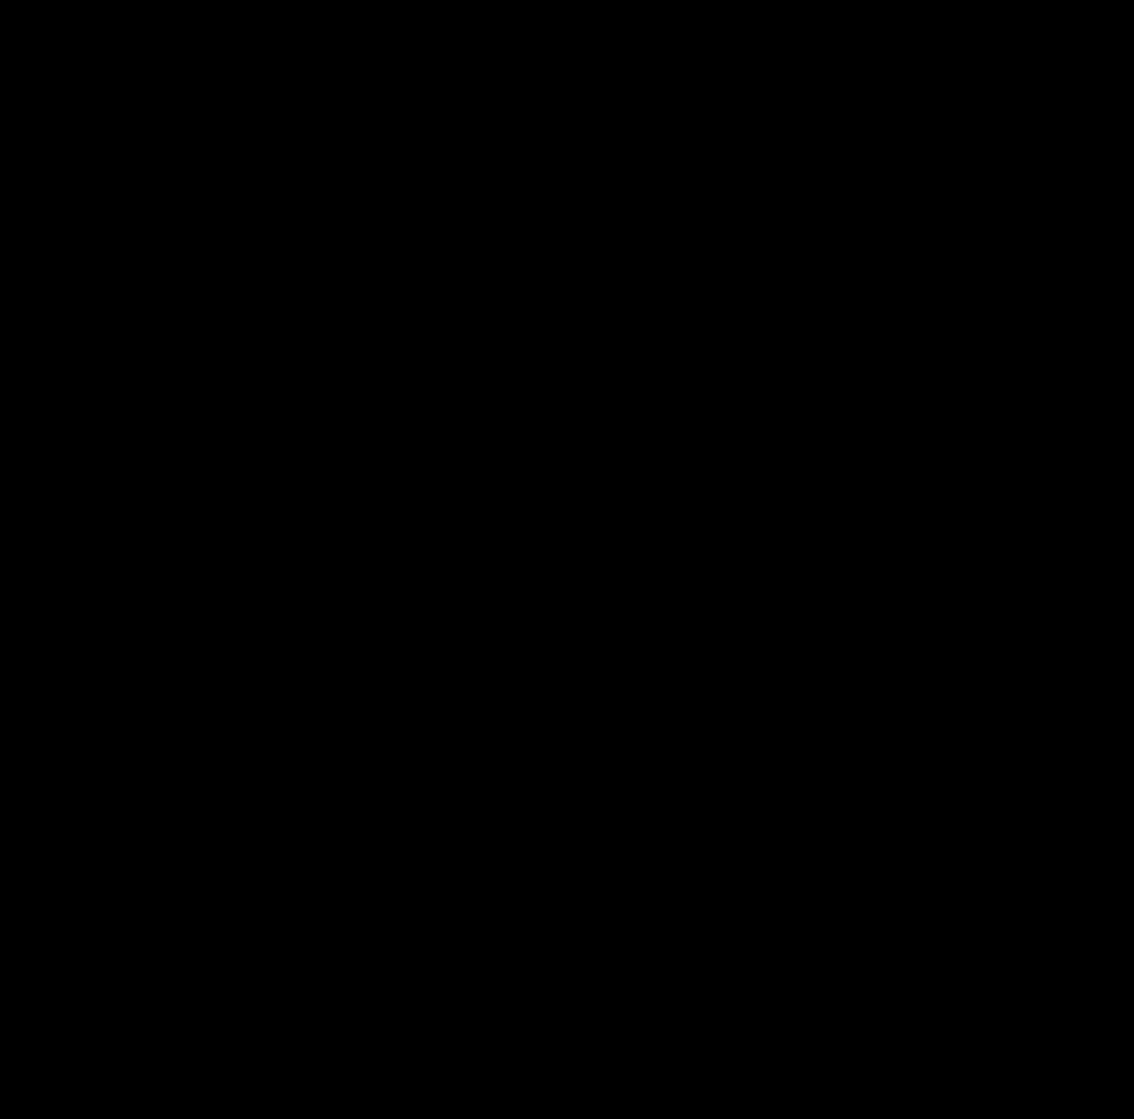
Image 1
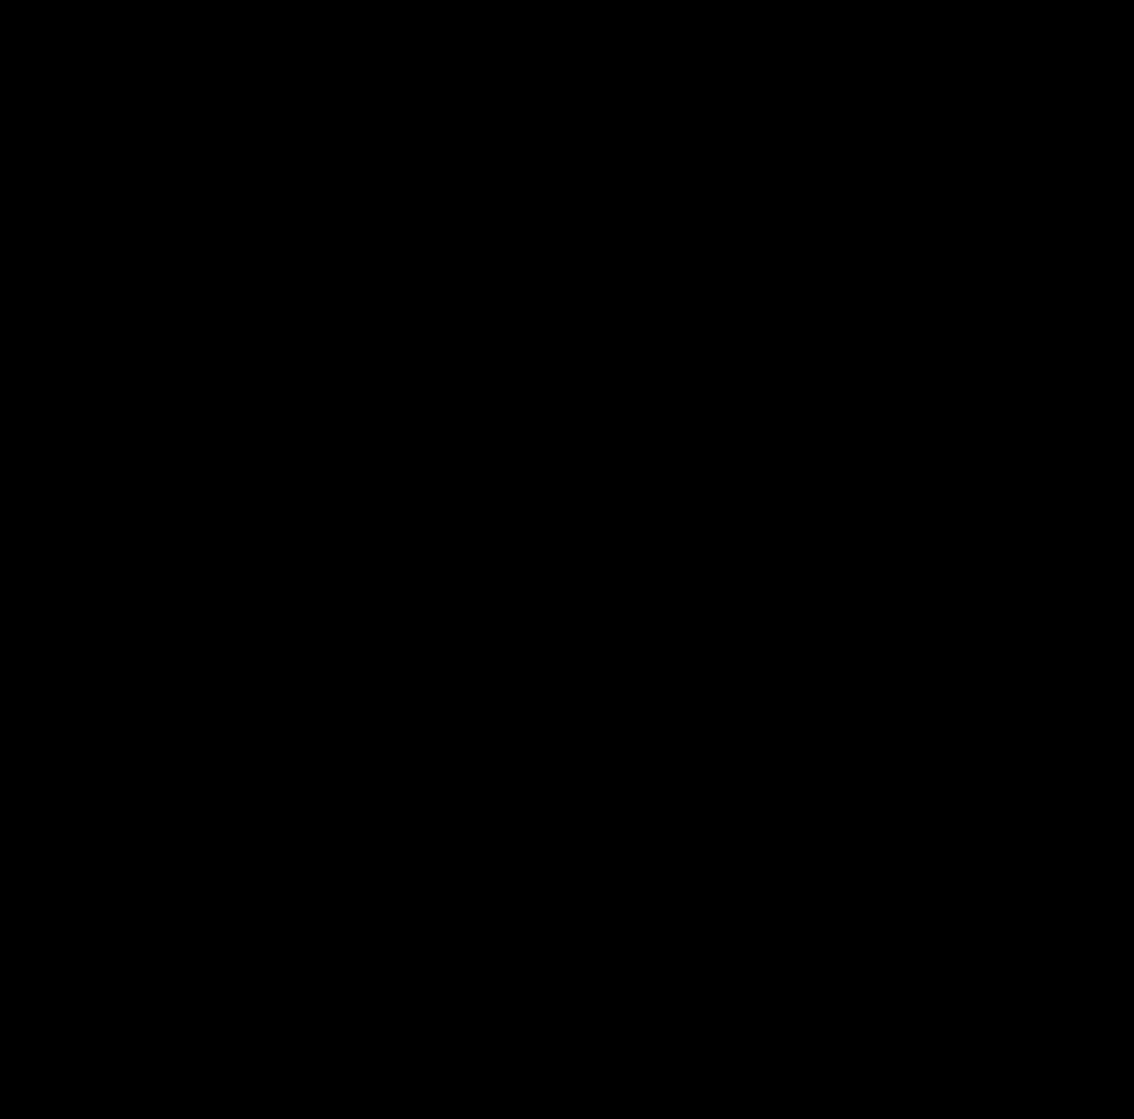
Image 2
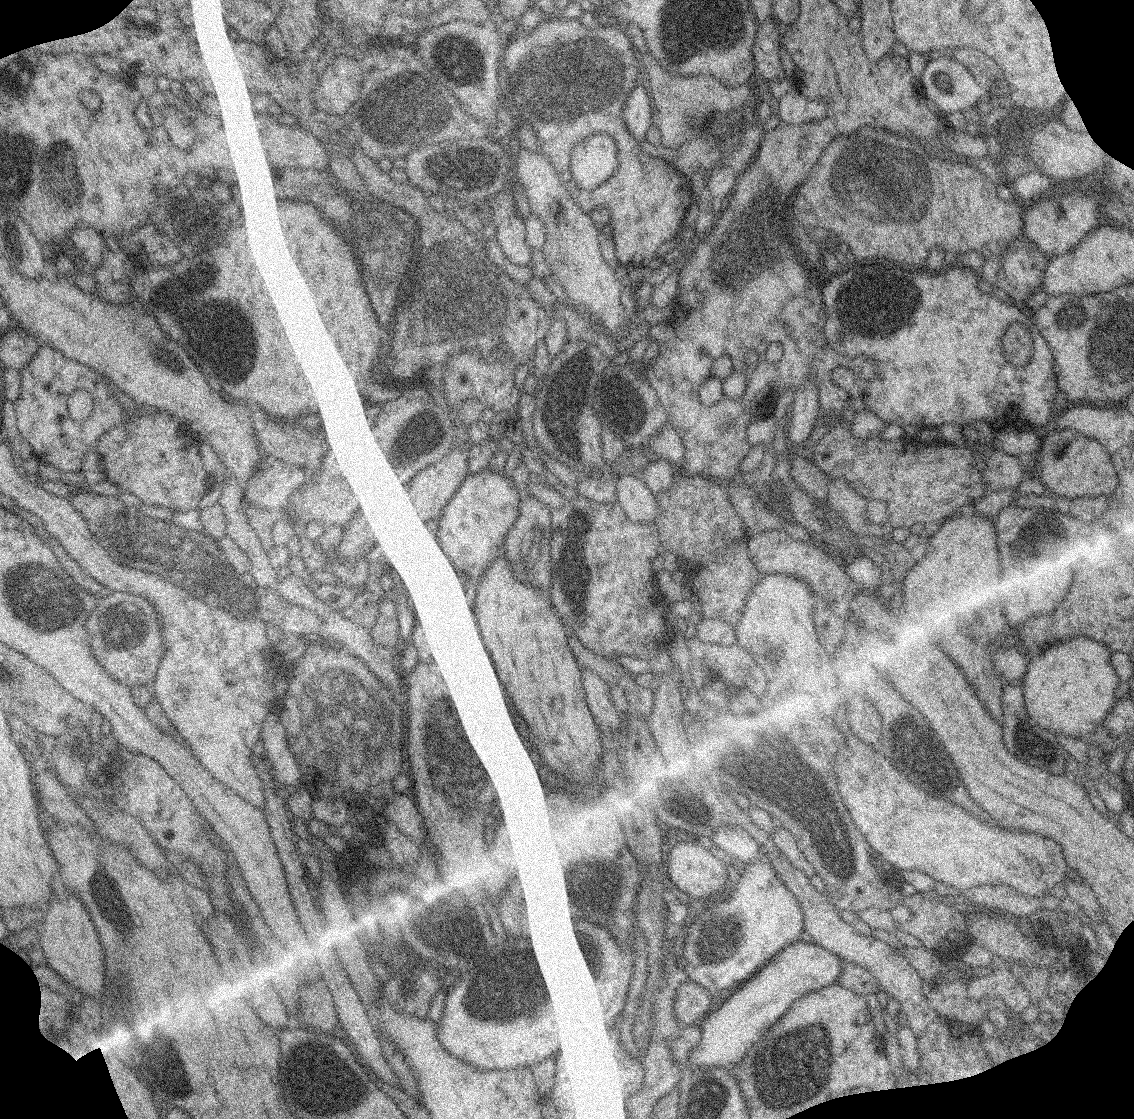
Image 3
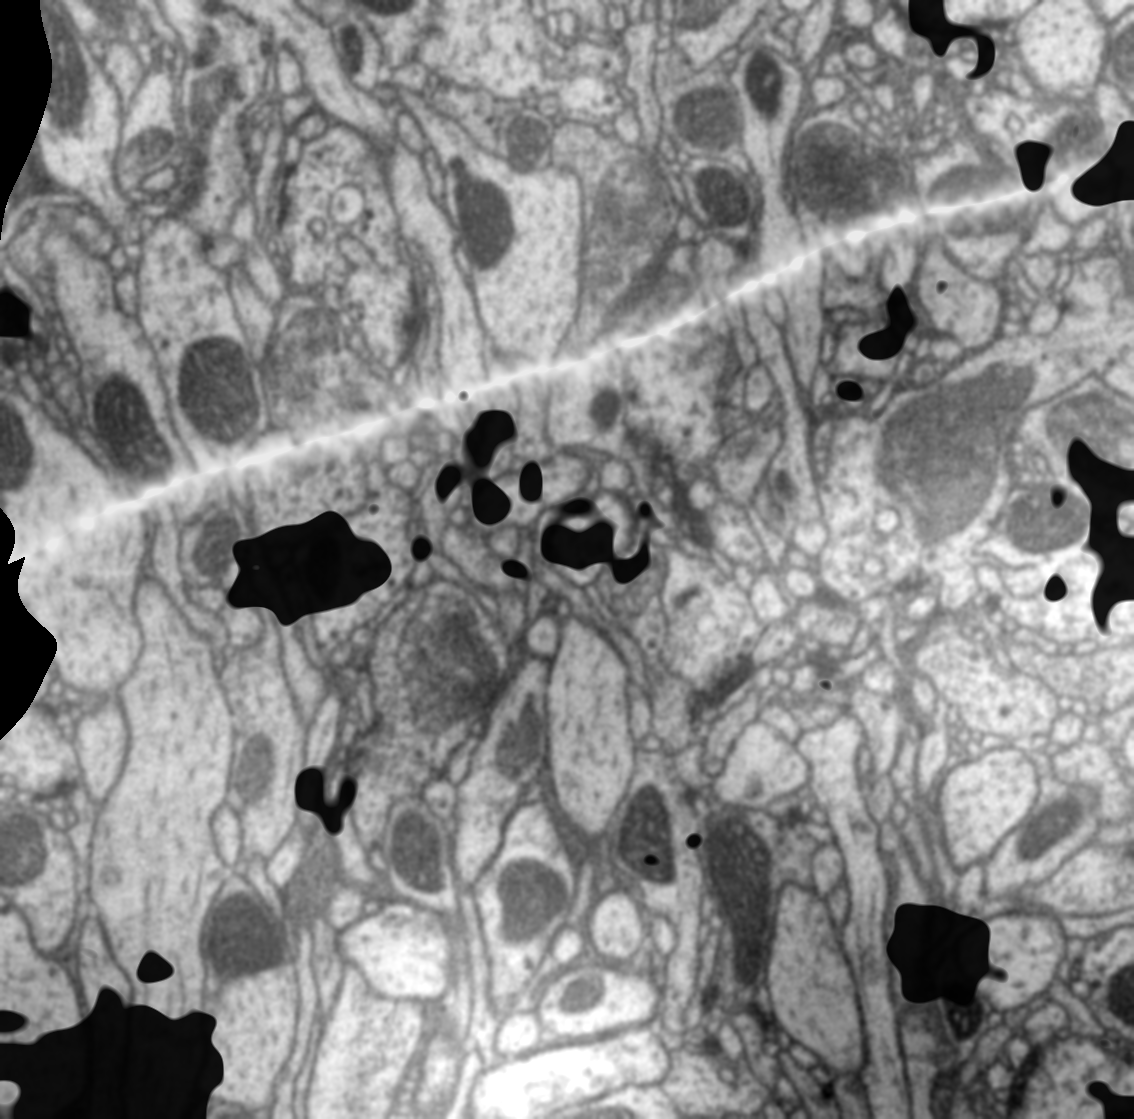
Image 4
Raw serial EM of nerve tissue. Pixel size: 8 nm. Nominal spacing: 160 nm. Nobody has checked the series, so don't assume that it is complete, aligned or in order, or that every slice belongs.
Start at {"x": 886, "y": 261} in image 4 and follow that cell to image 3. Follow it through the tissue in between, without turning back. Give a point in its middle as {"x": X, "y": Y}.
{"x": 638, "y": 114}

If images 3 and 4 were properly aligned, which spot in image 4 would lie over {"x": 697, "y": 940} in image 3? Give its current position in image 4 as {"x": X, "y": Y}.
{"x": 575, "y": 982}

